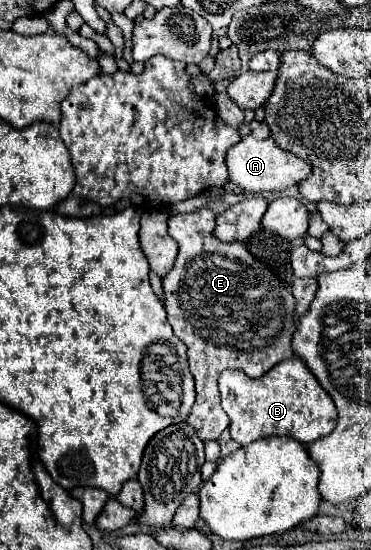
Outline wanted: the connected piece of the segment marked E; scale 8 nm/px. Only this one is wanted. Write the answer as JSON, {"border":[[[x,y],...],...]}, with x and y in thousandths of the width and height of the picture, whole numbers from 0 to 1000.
{"border":[[[542,376],[515,387],[461,391],[450,409],[456,427],[482,442],[482,464],[466,489],[439,504],[439,529],[450,540],[445,562],[466,605],[504,627],[509,671],[526,685],[531,711],[531,725],[504,758],[504,769],[531,784],[531,795],[542,802],[569,802],[617,776],[617,762],[596,744],[585,711],[590,678],[601,671],[650,671],[677,685],[704,685],[752,656],[779,653],[790,645],[784,613],[801,598],[790,580],[795,544],[784,522],[747,507],[704,475],[693,475],[655,442],[596,442],[574,431],[580,387],[569,380]]]}

